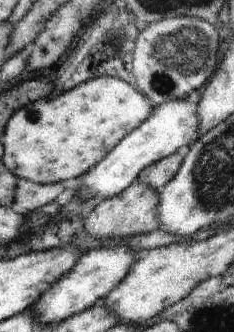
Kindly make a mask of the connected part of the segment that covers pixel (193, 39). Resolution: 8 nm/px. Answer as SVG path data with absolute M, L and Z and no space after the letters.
M179 16L149 24L138 33L133 48L132 75L136 88L155 106L187 98L211 79L217 68L218 47L217 30L208 21L195 16Z

